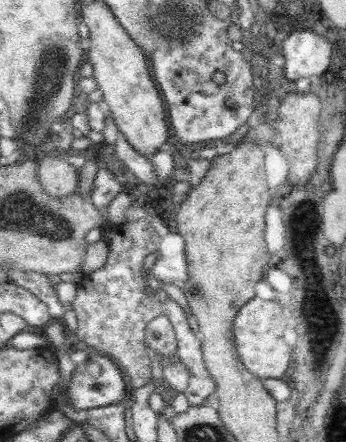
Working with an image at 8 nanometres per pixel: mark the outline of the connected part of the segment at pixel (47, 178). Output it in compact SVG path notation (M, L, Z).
M46 157L38 165L37 175L45 193L52 198L75 194L79 184L77 169L61 157Z

